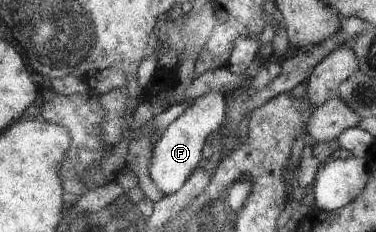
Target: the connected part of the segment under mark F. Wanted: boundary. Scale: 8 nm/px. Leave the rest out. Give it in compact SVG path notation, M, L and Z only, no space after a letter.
M210 92L192 101L186 113L162 132L155 146L150 174L165 198L183 189L192 175L205 165L202 149L211 133L223 131L228 119L228 109L227 94Z

